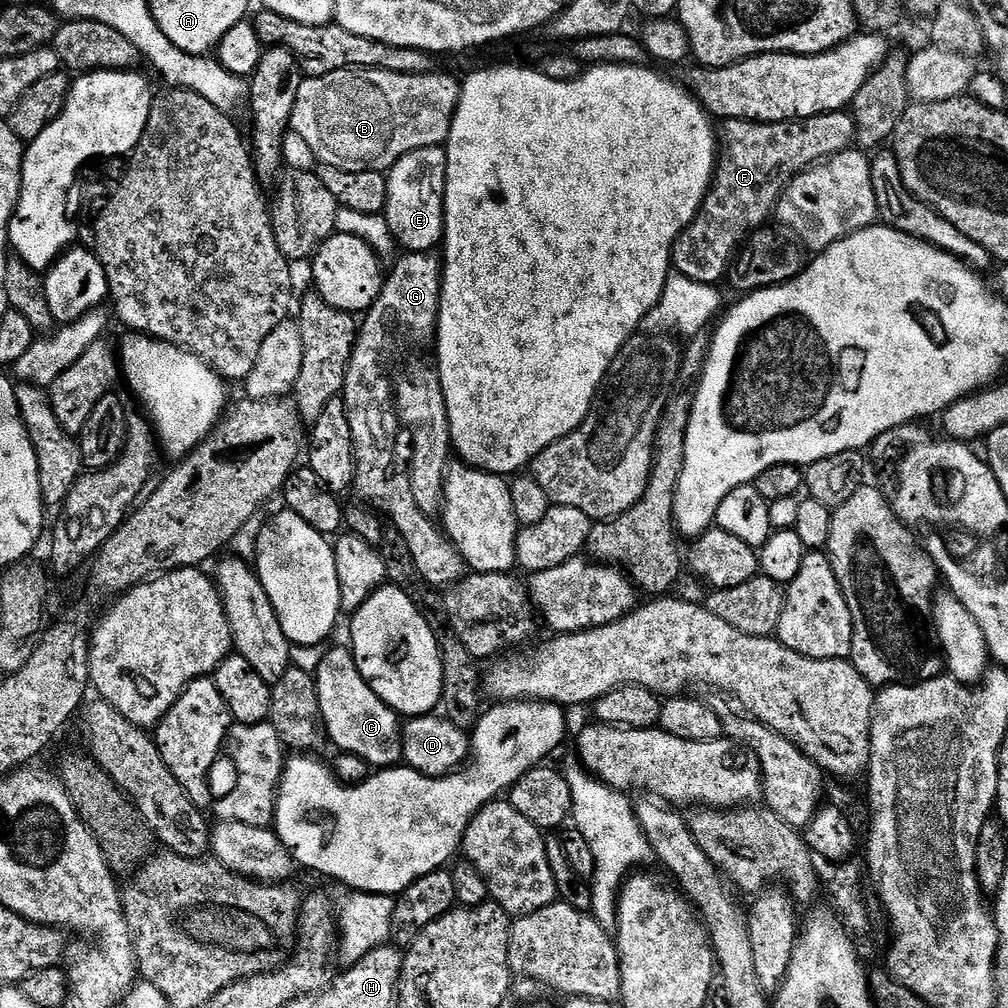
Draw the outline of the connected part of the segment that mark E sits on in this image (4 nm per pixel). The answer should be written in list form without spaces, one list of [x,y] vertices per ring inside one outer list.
[[[443,147],[412,151],[387,172],[387,204],[384,217],[393,241],[410,254],[433,251],[443,241],[445,152]]]

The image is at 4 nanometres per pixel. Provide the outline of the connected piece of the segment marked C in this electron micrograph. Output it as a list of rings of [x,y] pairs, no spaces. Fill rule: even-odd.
[[[345,645],[327,649],[314,675],[329,741],[346,751],[343,753],[364,760],[371,767],[383,770],[397,765],[403,757],[399,715],[374,694],[359,672],[352,650]]]

